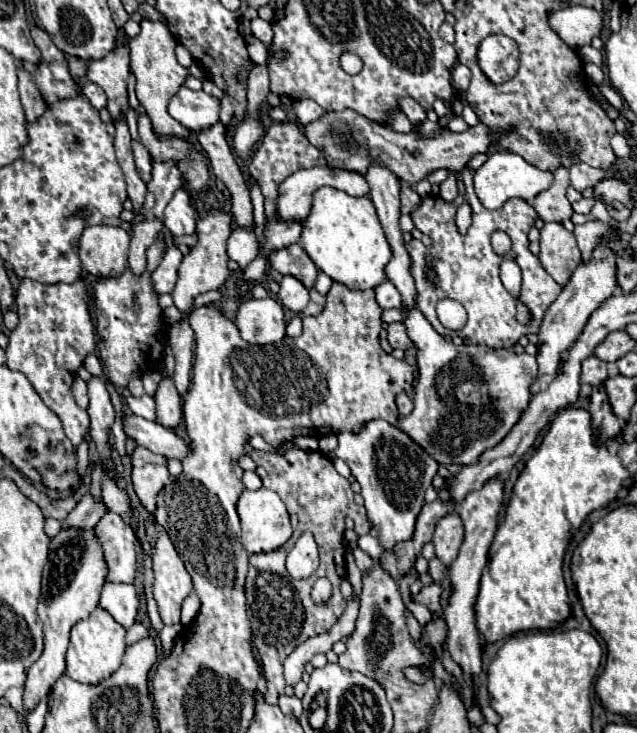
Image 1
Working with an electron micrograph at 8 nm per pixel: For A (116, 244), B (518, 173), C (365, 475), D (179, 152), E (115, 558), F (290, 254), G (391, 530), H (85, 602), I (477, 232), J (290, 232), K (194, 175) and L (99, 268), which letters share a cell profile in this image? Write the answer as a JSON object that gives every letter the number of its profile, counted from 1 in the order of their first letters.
{"A":1,"B":2,"C":3,"D":4,"E":5,"F":6,"G":3,"H":7,"I":8,"J":9,"K":4,"L":1}

